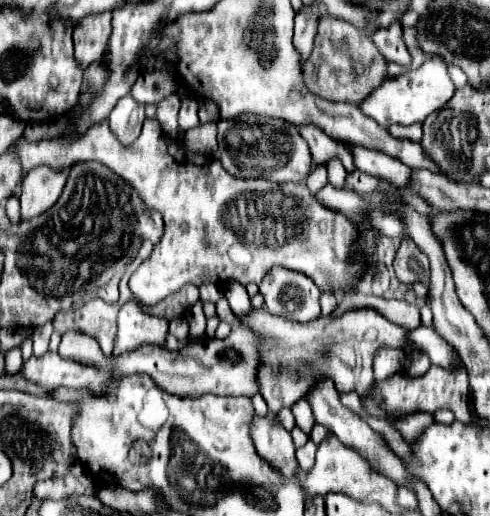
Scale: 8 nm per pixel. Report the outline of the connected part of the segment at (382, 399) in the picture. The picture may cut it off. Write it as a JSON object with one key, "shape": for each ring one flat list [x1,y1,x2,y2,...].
{"shape":[[456,355,456,369,444,369,440,365,432,365,424,375,418,375,418,377,408,377,404,371,398,371,384,381,374,381,370,393,360,397,360,403,370,417,376,417,376,419,382,419,388,423,396,423,398,419,410,415,410,413,418,413,418,411,436,413,440,409,452,411,456,415,456,419,462,423,472,423,472,411,470,411,470,401,468,401,468,383,470,383,468,371,466,371,460,355]]}

